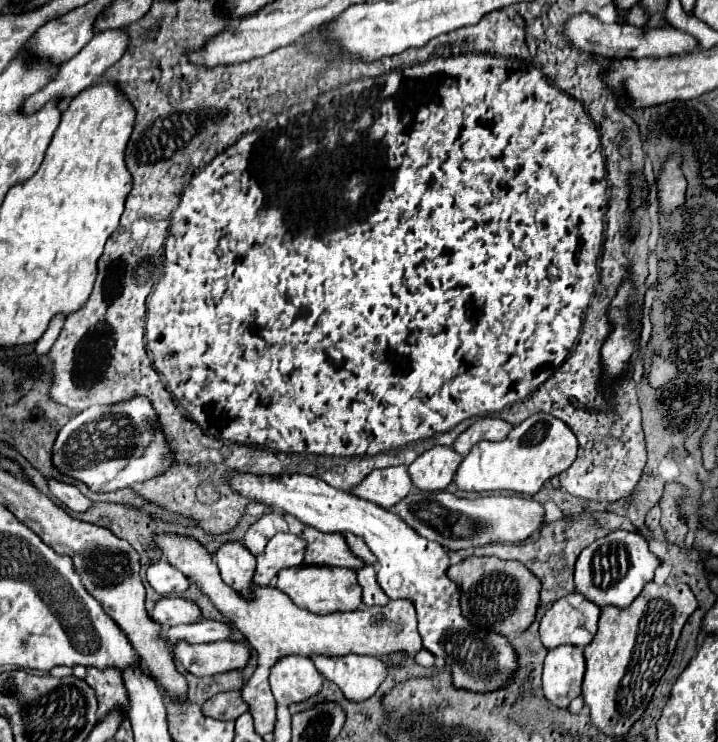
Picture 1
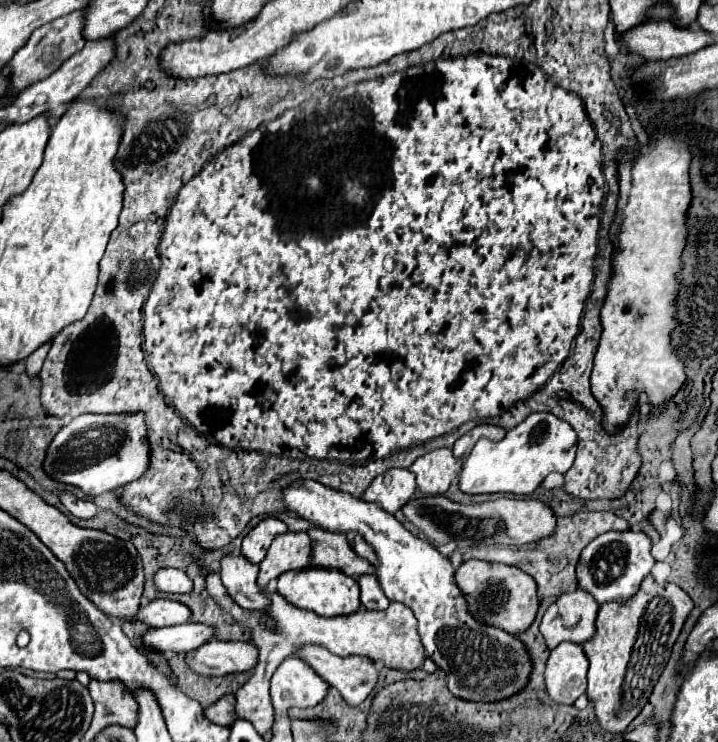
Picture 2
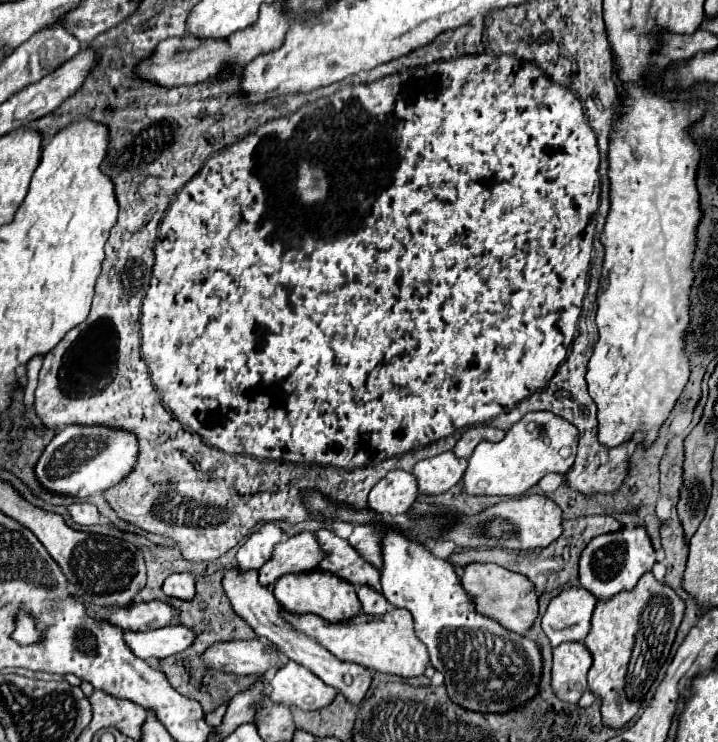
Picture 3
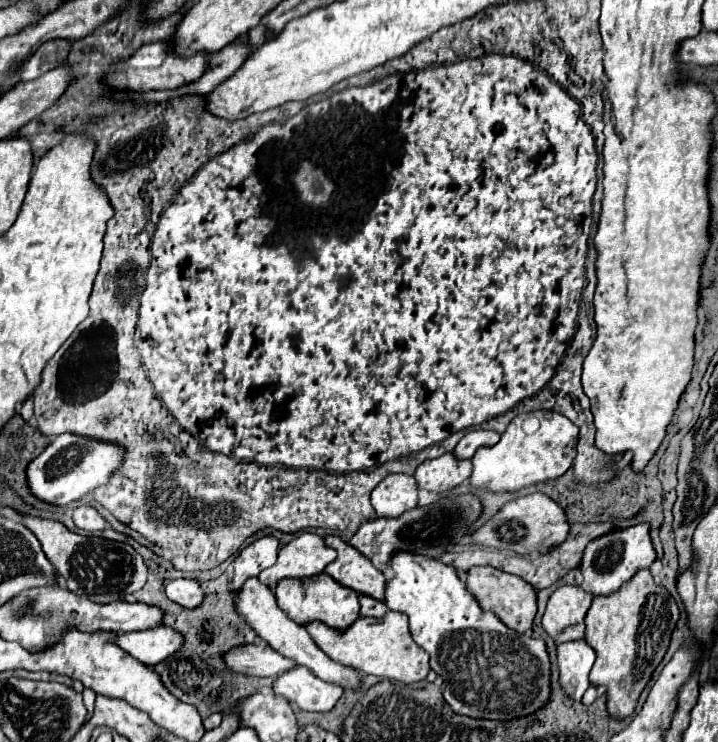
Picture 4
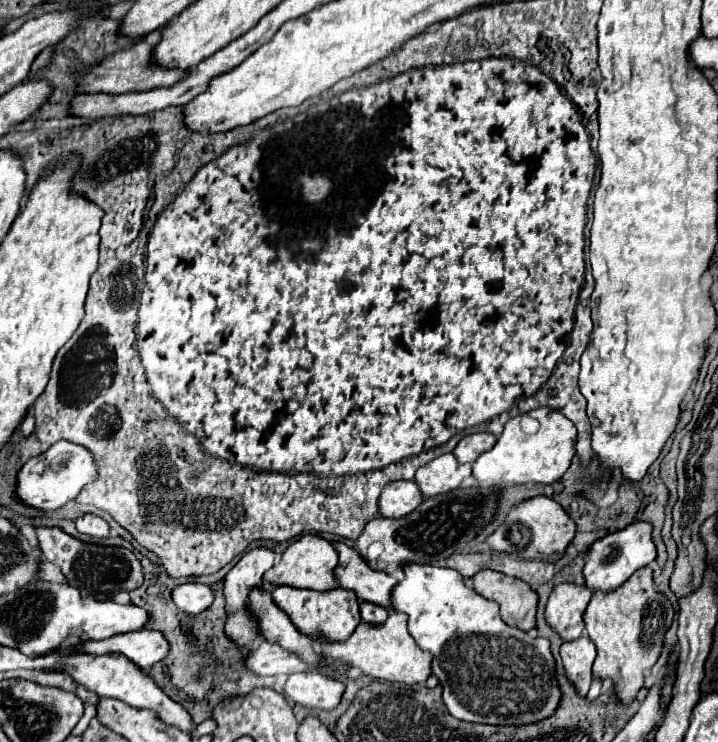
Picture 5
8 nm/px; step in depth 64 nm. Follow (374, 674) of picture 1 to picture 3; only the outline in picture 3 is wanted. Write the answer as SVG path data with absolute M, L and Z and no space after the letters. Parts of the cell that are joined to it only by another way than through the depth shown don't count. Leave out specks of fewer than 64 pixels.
M226 568L224 570L224 592L232 602L232 608L238 616L242 616L252 630L266 640L272 640L272 644L290 660L296 660L298 664L306 666L310 672L314 672L320 680L324 680L326 684L330 684L332 688L336 688L338 692L342 692L352 704L360 704L372 684L372 672L368 668L364 668L362 664L352 664L352 662L342 662L336 660L336 656L332 656L324 646L316 644L316 640L296 634L278 614L278 602L274 598L274 594L266 588L258 584L258 572L240 572L240 568Z

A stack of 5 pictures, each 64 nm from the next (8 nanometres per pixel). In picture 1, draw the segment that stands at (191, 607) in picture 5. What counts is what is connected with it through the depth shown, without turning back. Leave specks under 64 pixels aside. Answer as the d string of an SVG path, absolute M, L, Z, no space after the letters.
M166 560L150 564L146 570L146 578L148 578L150 586L162 596L184 592L190 584L188 578L182 572L178 572L176 568L172 568Z

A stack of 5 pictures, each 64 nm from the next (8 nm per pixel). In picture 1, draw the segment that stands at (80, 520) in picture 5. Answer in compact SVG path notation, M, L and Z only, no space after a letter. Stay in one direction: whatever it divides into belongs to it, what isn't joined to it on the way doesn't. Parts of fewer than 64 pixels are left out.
M48 478L48 486L50 486L50 492L64 504L68 506L70 510L74 512L84 512L88 510L90 506L90 500L80 492L80 488L76 484L66 484L66 482L60 482L56 478Z

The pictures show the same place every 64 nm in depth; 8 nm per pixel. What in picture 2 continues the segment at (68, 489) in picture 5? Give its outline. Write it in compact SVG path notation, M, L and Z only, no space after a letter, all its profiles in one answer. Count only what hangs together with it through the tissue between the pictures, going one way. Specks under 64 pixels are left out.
M120 412L120 414L84 414L74 420L70 420L52 440L48 448L48 456L44 460L44 470L54 476L58 482L72 484L84 490L88 496L98 496L116 488L122 488L124 484L130 484L132 480L140 478L150 464L150 448L144 440L144 434L140 436L140 428L144 428L144 412Z

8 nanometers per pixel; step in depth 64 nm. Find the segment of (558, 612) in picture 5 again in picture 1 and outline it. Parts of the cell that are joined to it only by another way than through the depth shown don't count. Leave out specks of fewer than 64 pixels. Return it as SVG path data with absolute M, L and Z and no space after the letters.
M578 592L556 600L546 616L540 620L540 638L548 650L560 644L584 648L596 634L600 608L580 596Z

